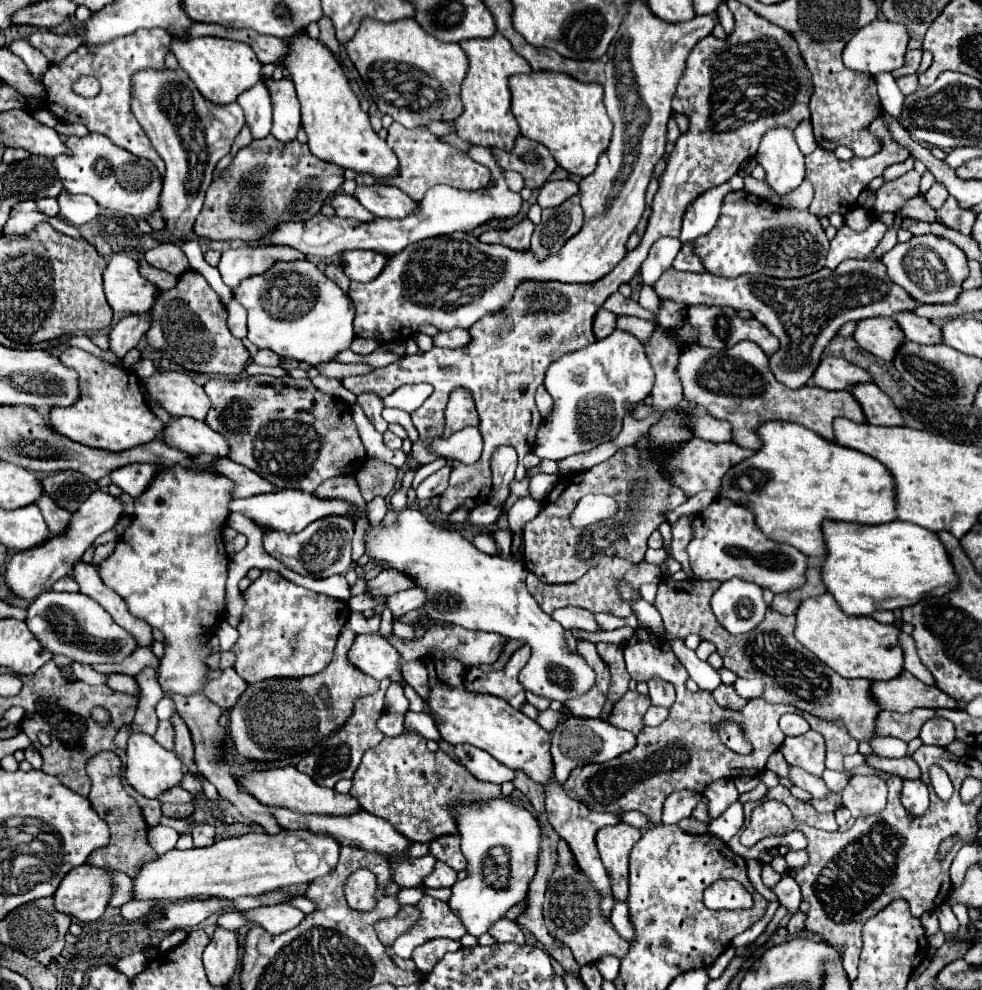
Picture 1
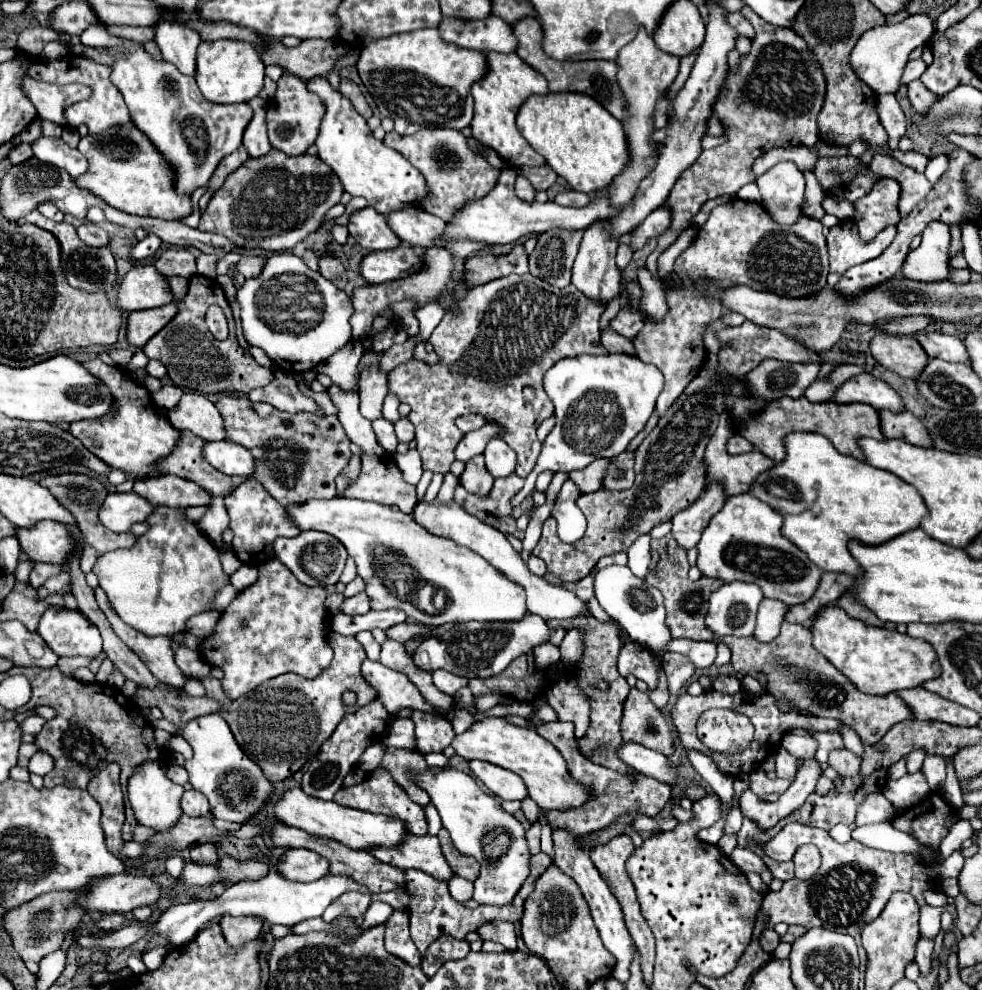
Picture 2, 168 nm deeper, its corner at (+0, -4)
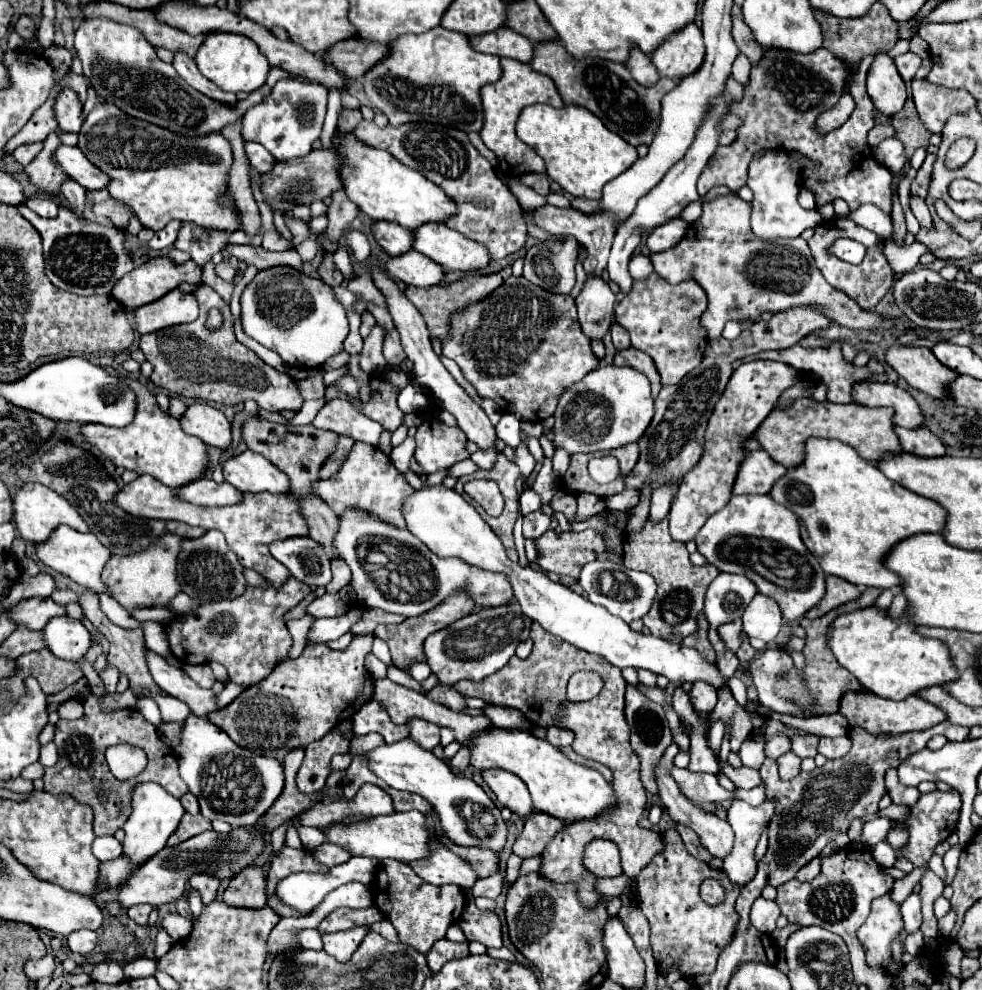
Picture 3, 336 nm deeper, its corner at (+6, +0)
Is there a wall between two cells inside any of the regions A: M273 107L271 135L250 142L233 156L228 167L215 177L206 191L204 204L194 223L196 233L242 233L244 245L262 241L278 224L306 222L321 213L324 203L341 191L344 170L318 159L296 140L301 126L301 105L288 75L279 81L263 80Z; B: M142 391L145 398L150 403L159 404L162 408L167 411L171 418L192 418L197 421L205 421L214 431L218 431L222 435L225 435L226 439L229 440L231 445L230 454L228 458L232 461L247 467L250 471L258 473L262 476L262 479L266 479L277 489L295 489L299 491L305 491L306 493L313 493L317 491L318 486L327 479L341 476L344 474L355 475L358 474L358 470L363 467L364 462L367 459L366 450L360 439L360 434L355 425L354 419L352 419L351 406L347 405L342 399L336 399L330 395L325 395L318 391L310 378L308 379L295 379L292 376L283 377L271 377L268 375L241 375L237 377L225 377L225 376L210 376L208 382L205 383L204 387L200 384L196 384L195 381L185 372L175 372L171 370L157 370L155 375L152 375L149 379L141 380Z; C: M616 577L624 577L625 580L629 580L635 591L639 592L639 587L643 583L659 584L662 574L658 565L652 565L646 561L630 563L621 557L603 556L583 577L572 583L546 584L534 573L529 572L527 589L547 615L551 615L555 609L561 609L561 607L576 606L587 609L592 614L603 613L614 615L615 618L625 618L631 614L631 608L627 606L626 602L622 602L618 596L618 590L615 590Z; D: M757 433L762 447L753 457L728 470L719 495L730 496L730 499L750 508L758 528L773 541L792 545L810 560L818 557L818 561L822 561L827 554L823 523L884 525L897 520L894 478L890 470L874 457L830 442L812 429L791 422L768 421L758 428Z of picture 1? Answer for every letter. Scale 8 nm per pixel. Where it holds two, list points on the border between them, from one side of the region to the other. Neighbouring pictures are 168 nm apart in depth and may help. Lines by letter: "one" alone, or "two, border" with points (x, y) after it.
A: two, border (271, 134), (279, 141), (285, 143), (295, 140)
B: two, border (203, 387), (211, 403), (205, 420)
C: one
D: one

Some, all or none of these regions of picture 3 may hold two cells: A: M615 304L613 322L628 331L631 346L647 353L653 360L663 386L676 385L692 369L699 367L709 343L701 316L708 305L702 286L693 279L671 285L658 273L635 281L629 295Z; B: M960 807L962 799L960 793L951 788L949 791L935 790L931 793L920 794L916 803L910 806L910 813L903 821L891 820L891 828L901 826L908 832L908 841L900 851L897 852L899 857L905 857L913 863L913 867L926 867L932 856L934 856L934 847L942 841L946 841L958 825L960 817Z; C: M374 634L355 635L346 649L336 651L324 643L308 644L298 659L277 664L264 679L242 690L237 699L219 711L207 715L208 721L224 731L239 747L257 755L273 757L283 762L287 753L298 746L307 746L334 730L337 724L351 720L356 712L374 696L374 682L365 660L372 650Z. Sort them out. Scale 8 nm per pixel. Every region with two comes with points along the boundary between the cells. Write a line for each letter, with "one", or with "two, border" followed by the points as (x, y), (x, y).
A: one
B: one
C: one

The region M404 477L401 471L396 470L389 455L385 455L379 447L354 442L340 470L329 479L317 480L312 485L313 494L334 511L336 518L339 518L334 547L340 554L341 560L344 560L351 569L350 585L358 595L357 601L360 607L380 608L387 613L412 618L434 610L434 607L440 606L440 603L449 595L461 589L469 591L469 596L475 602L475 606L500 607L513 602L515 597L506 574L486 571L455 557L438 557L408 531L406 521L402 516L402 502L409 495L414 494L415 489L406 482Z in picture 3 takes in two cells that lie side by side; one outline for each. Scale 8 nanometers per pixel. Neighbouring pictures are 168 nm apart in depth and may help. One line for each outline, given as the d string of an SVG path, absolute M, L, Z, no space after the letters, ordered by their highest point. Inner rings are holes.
M354 442L340 470L329 479L315 481L312 490L314 495L334 511L336 518L341 518L349 508L361 508L361 511L375 515L384 520L384 523L407 528L402 516L402 502L414 494L415 489L404 477L401 471L396 470L389 455L385 455L379 447Z
M349 508L339 518L334 547L351 569L350 585L358 595L360 607L380 608L387 613L412 618L434 610L461 589L469 591L475 606L484 608L500 607L515 600L506 574L486 571L455 557L438 557L407 528L384 523L361 508Z

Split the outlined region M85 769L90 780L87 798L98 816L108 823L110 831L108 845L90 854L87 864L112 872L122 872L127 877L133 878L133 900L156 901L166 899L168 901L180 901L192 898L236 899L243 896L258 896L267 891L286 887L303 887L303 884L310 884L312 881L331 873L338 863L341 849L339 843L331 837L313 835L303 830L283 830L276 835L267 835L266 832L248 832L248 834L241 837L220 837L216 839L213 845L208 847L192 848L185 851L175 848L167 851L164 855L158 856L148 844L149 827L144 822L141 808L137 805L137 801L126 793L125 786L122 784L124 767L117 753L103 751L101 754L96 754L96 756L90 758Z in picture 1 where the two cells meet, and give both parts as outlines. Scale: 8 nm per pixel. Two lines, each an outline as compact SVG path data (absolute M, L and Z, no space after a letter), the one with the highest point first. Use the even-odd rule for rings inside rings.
M103 751L90 758L85 769L90 780L87 798L98 816L108 823L110 831L108 845L90 854L87 864L112 872L122 872L127 877L134 878L144 863L156 860L158 855L148 844L149 827L144 822L141 808L137 805L137 801L126 793L125 786L122 784L124 767L121 759L113 751Z
M283 830L276 835L248 832L241 837L220 837L208 847L185 851L175 848L142 865L133 878L133 900L236 899L291 886L303 887L331 873L338 863L340 849L331 837L303 830Z

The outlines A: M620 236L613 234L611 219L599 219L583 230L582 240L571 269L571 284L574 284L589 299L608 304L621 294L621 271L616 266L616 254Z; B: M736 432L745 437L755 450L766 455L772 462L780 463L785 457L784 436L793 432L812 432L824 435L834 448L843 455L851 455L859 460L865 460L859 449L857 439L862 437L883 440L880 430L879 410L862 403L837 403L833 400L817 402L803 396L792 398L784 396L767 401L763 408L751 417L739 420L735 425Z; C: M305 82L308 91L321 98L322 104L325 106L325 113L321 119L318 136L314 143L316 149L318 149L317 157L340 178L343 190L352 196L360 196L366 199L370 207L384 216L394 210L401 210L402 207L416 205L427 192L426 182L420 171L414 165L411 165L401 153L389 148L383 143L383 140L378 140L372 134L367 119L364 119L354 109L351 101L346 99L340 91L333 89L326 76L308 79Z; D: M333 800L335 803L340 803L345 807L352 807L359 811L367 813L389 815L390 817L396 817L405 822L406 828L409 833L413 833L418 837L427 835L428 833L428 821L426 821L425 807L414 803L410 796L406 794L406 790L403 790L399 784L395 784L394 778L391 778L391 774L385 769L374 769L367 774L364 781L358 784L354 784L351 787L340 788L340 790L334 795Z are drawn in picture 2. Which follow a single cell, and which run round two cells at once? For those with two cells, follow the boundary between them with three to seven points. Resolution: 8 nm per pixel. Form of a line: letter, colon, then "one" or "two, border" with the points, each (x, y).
A: one
B: one
C: one
D: one

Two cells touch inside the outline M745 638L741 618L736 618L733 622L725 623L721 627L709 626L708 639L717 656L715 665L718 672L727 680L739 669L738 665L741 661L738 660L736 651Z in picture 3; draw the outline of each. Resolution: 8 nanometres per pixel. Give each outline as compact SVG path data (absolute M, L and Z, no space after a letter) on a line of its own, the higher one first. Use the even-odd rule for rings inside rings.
M736 618L733 622L725 623L717 628L720 638L723 639L730 651L736 652L742 642L745 641L746 636L741 618Z
M709 626L708 639L716 652L717 660L715 665L718 668L718 672L729 680L739 669L738 665L741 661L738 660L736 652L728 650L725 642L720 638L717 627Z

